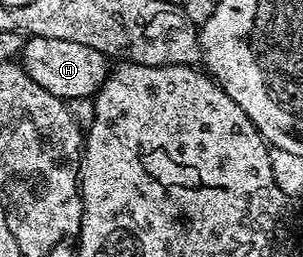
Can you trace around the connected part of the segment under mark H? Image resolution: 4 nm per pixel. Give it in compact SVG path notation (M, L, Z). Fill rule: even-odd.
M29 38L20 52L19 62L25 67L27 76L31 76L41 88L47 88L51 96L66 100L93 98L111 73L111 62L106 54L87 48L87 44L74 44L72 40Z

